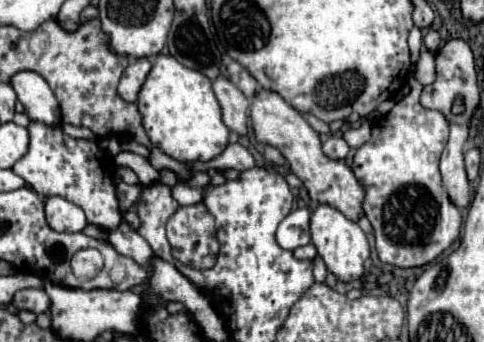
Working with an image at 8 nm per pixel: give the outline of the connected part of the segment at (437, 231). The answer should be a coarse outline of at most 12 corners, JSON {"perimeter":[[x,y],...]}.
{"perimeter":[[411,92],[351,164],[379,260],[433,262],[463,222],[447,198],[441,112]]}

